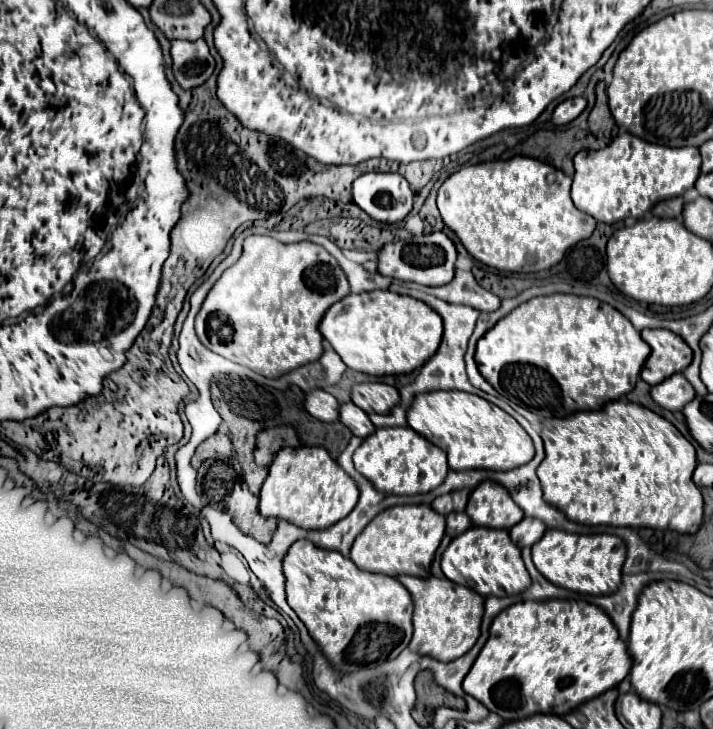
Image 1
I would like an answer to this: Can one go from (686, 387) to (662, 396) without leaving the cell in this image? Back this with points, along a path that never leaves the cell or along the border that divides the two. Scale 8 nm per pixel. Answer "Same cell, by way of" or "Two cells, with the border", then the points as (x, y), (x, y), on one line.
Same cell, by way of (686, 396), (664, 401)

